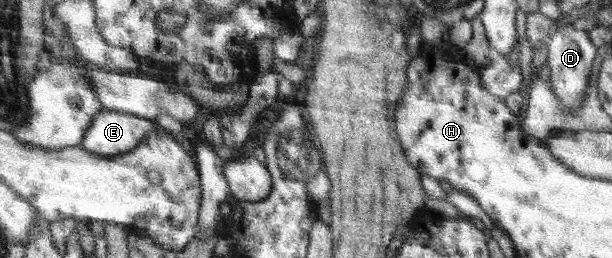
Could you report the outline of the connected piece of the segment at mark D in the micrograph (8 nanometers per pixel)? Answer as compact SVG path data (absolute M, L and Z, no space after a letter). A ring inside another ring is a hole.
M571 24L559 26L553 29L554 34L547 40L548 47L548 68L550 68L549 85L552 87L554 95L558 95L562 108L568 114L578 112L581 98L588 86L592 61L596 56L596 46L591 41L590 32L578 30Z

